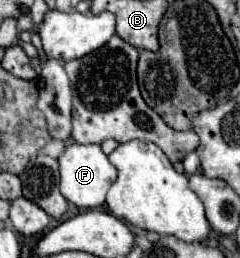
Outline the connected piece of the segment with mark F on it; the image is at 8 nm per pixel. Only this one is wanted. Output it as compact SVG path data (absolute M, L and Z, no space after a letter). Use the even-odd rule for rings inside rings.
M68 144L60 162L60 192L68 202L72 202L78 208L100 208L106 200L108 188L114 184L118 172L116 166L108 160L108 156L102 152L100 144Z

